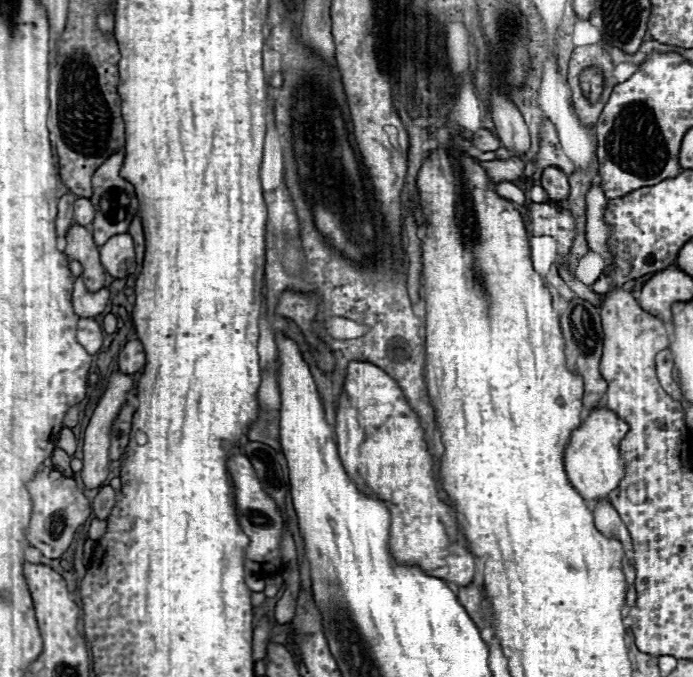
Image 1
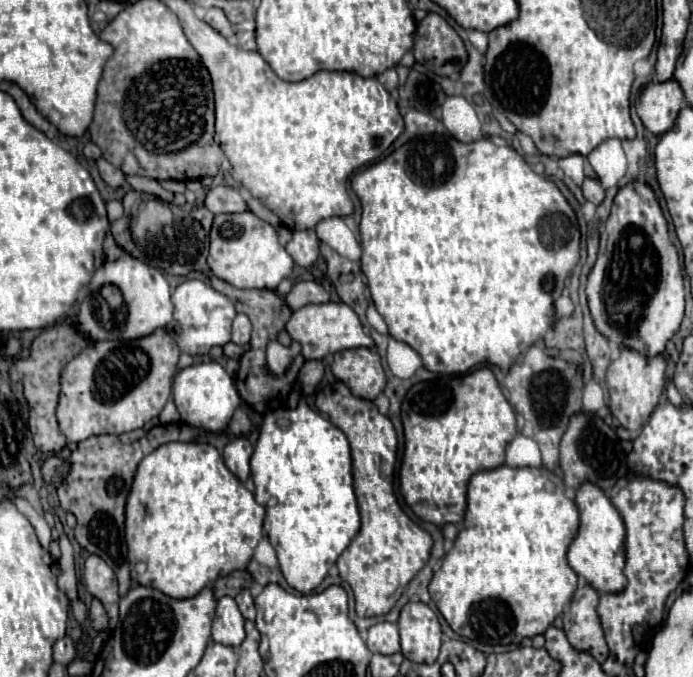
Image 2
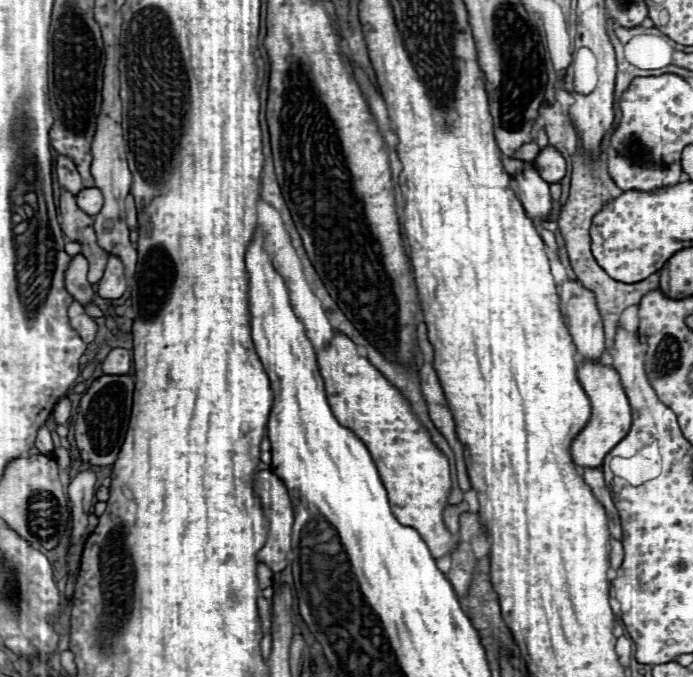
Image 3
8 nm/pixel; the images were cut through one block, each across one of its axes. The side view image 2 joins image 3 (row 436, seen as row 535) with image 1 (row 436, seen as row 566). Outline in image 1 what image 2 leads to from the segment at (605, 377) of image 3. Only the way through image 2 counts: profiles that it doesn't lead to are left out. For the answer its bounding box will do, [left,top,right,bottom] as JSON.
[564,408,628,502]

